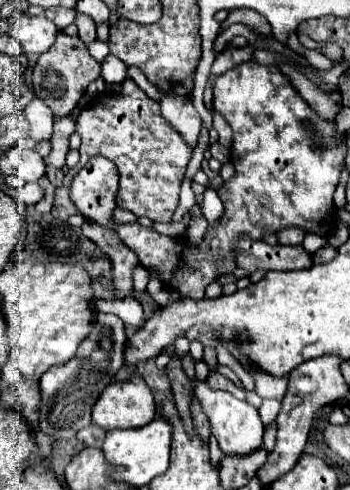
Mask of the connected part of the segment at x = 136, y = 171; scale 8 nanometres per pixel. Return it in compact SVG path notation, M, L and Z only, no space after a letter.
M126 78L121 85L121 94L110 95L104 92L95 102L85 106L75 118L75 132L81 136L81 148L79 148L81 162L65 174L65 182L55 194L57 202L53 204L51 214L59 220L67 220L69 216L79 214L79 210L73 206L73 202L69 198L69 190L71 190L73 178L79 174L79 170L87 164L87 160L91 156L105 156L107 160L111 160L117 166L119 176L121 176L119 190L117 190L117 206L119 208L131 210L137 218L147 216L153 222L171 222L173 212L177 210L181 180L185 178L185 170L193 156L193 148L185 146L185 140L181 138L181 134L177 134L177 130L173 130L173 126L169 126L169 122L165 122L165 118L161 118L159 102L151 100L130 78Z

